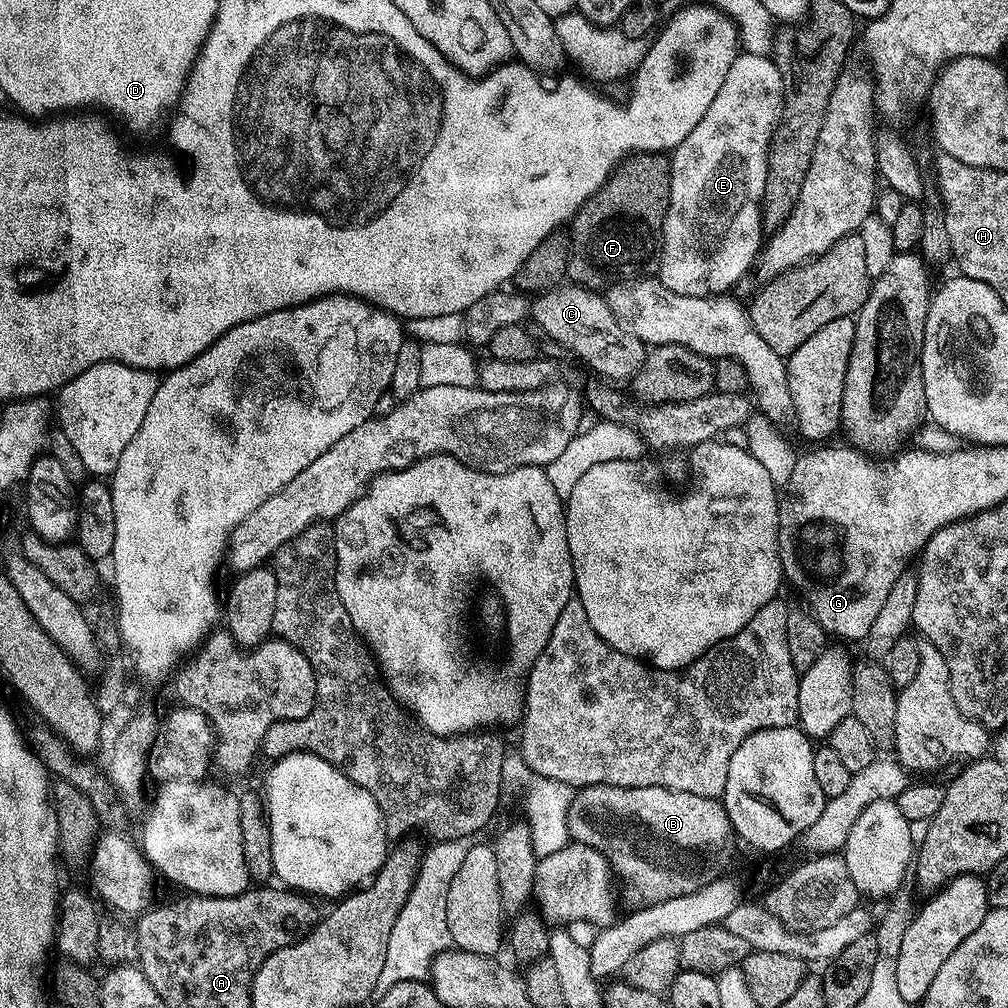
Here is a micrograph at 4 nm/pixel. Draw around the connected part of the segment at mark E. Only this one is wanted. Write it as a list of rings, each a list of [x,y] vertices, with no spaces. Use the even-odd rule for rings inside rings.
[[[741,51],[737,55],[734,66],[730,66],[730,71],[726,73],[726,82],[722,82],[718,95],[714,97],[714,102],[710,102],[706,114],[702,114],[702,122],[698,122],[698,126],[694,126],[694,130],[690,130],[690,134],[686,134],[686,138],[682,138],[680,145],[672,149],[670,153],[672,166],[670,202],[668,203],[668,213],[664,219],[664,249],[658,273],[658,278],[662,282],[662,286],[666,286],[666,290],[674,290],[674,294],[686,294],[687,296],[719,296],[732,290],[728,288],[734,287],[744,275],[748,276],[753,271],[757,256],[761,253],[762,245],[766,240],[762,205],[766,190],[766,174],[768,173],[768,147],[772,141],[772,131],[780,123],[783,109],[784,87],[777,61],[766,56]]]

